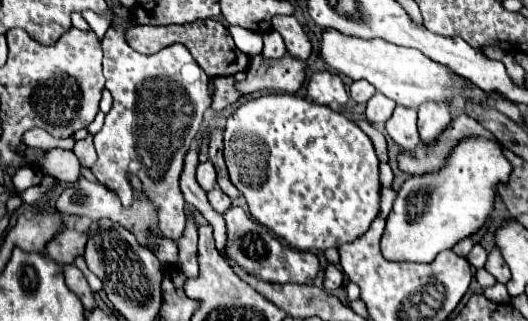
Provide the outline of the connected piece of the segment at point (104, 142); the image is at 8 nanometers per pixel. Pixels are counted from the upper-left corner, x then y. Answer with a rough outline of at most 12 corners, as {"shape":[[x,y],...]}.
{"shape":[[103,37],[113,107],[93,175],[161,235],[185,229],[179,175],[203,123],[186,47],[141,55]]}

